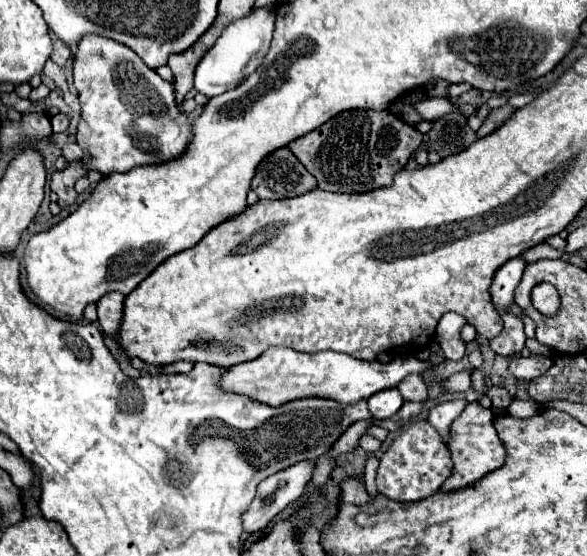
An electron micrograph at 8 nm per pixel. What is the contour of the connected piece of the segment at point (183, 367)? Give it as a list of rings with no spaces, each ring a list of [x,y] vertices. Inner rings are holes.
[[[179,361],[179,363],[171,363],[171,365],[163,365],[159,369],[161,369],[161,373],[189,373],[193,369],[193,363]]]

